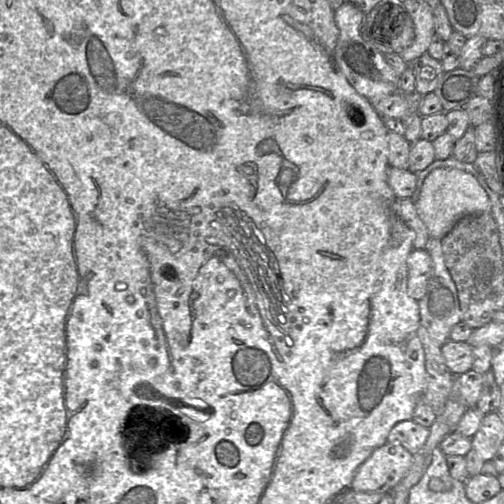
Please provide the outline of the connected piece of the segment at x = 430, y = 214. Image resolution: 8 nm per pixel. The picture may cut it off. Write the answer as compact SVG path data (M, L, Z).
M454 167L432 170L424 179L422 189L414 204L430 238L441 240L461 218L491 210L489 197L477 179L472 174Z

